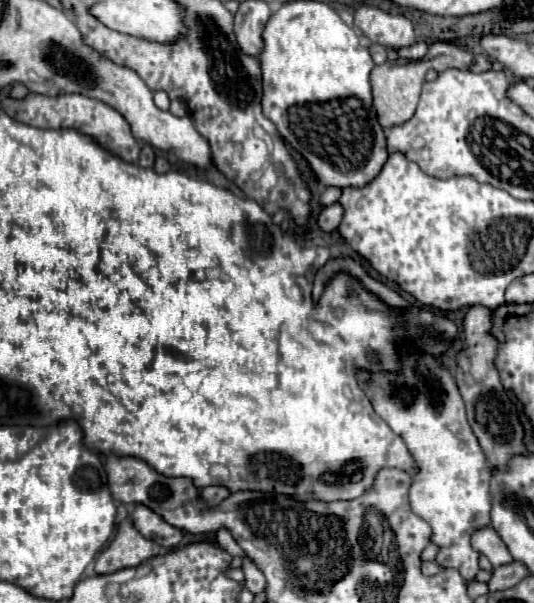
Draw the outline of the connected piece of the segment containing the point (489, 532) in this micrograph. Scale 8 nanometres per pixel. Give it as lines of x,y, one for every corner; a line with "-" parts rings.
482,528
478,532
474,532
472,536
472,546
482,552
494,568
498,566
504,566
504,564
512,564
512,556
506,548
506,544
502,542
502,538
492,530
492,528

